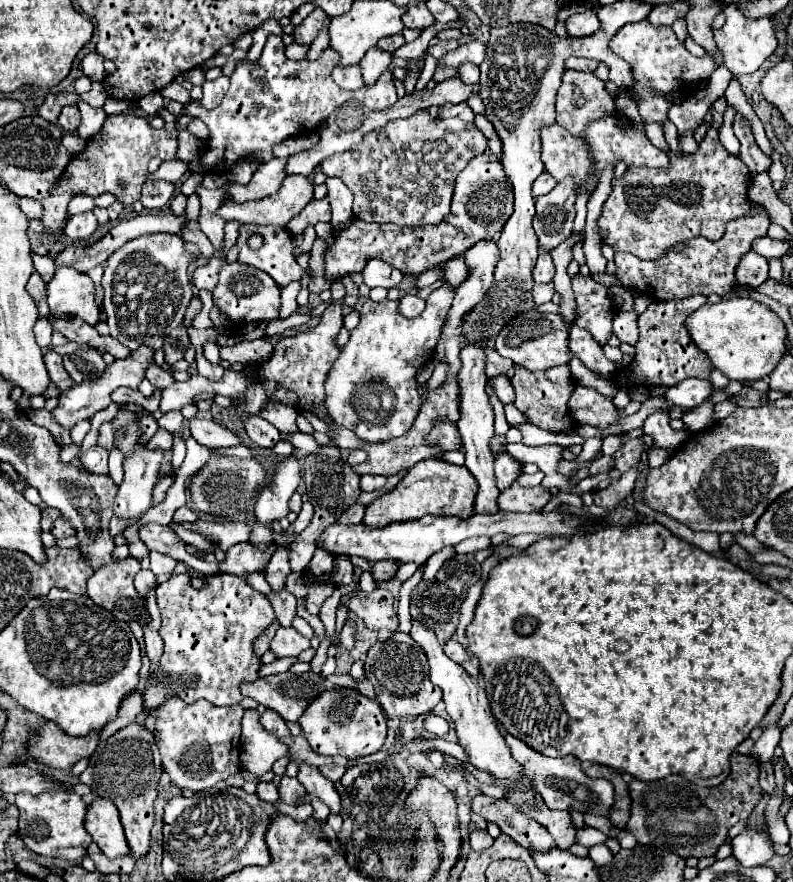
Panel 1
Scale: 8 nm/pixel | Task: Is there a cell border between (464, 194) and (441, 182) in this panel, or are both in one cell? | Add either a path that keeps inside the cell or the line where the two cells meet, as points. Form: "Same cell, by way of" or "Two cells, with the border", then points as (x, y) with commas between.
Two cells, with the border (410, 227), (435, 225), (446, 219), (450, 209), (452, 209), (453, 192), (457, 176), (475, 156), (488, 151)

